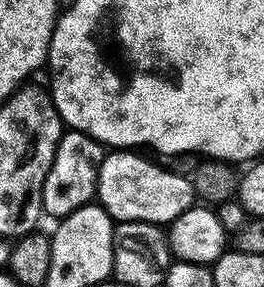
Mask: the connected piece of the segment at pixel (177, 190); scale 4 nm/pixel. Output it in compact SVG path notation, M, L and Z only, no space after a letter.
M115 148L104 153L99 169L98 205L106 210L116 223L154 222L170 224L181 212L196 205L197 197L192 179L185 174L175 174L166 165L142 158L142 153L131 148Z

